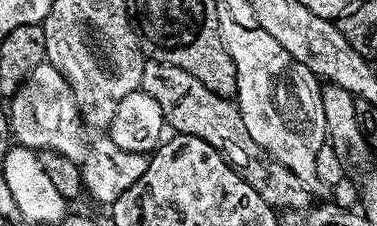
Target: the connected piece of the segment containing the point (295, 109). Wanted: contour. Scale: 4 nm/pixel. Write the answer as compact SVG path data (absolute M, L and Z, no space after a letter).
M223 17L220 22L220 33L236 70L236 105L244 120L244 128L248 128L248 136L252 136L252 140L256 140L256 144L260 144L260 148L268 151L276 161L284 164L284 168L291 170L307 188L313 187L313 183L319 181L314 161L320 148L328 142L319 79L304 64L293 59L268 32L264 32L258 26L240 28L236 20Z

